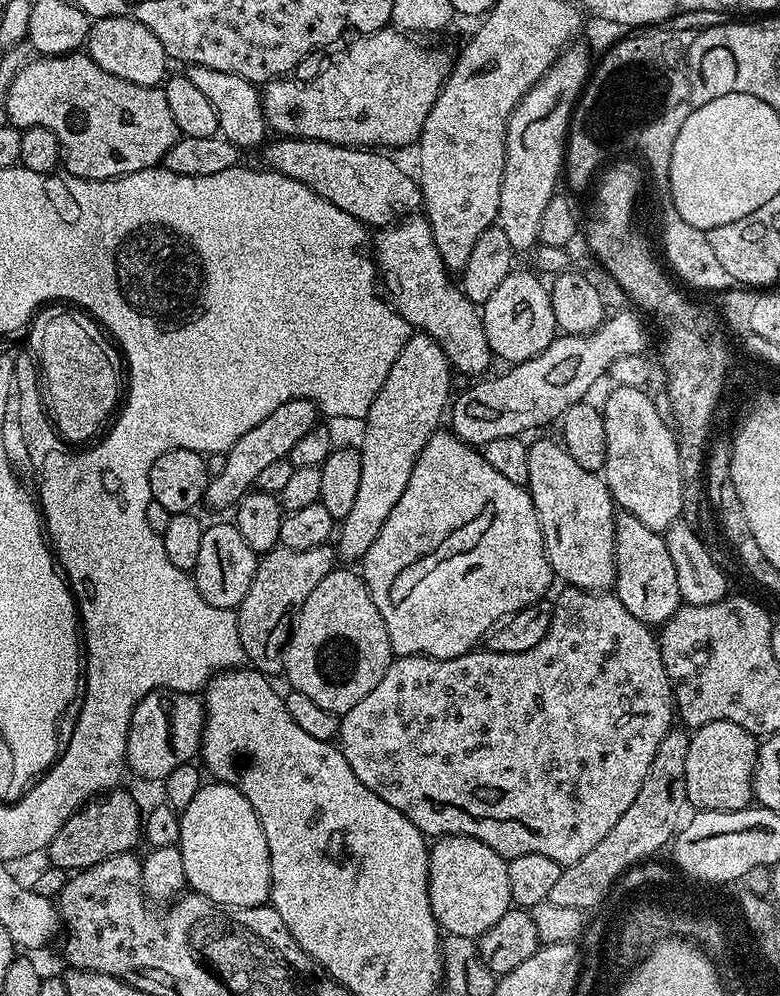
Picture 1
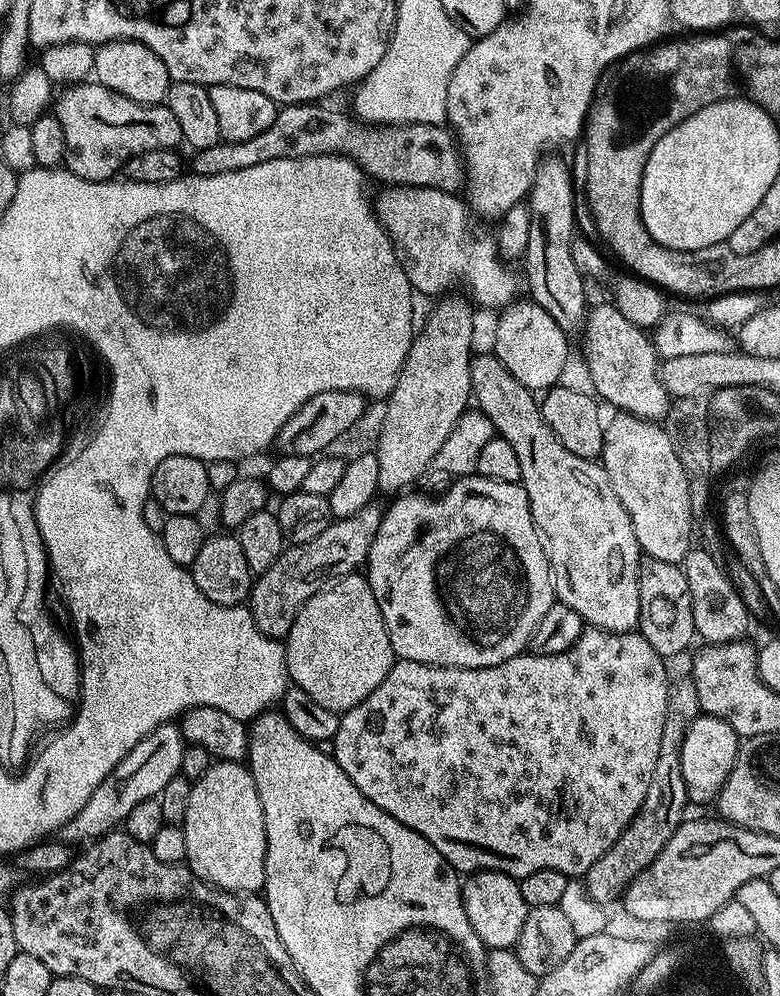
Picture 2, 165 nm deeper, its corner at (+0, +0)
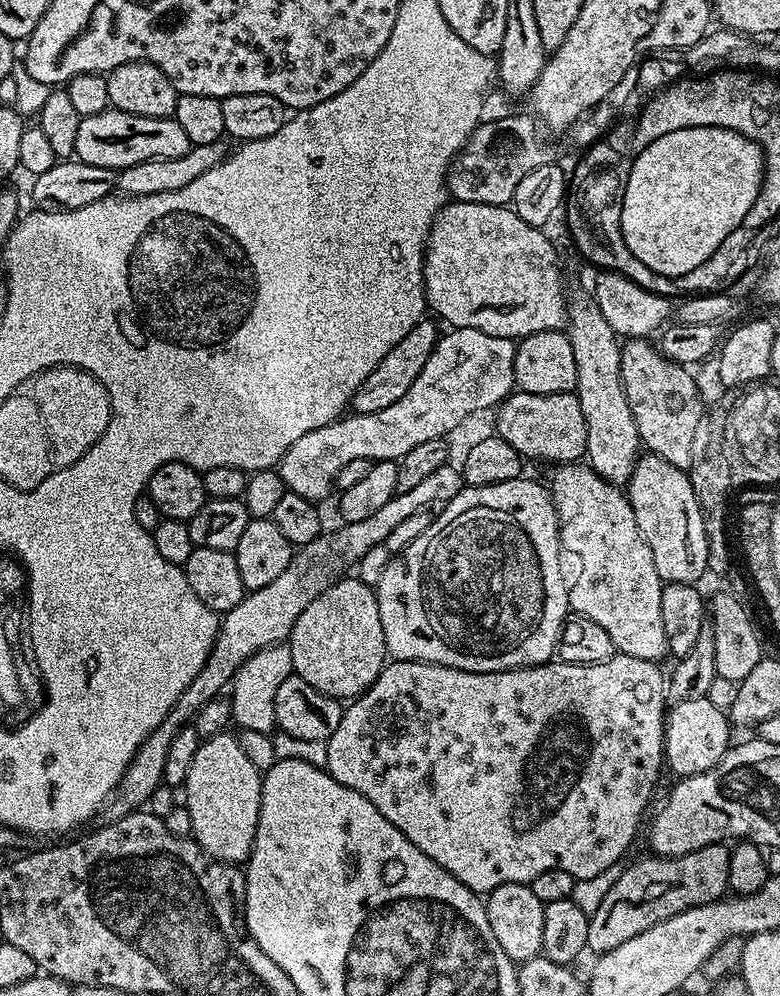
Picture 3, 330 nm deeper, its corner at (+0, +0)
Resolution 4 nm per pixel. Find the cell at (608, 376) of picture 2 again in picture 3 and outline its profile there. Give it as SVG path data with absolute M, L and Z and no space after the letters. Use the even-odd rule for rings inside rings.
M628 338L620 349L620 365L622 366L622 382L626 390L626 402L630 402L630 414L634 414L634 422L638 426L640 443L651 455L662 458L674 466L688 470L694 463L692 451L696 448L696 431L705 423L704 400L700 397L700 388L691 376L689 369L665 358L655 343L644 338Z

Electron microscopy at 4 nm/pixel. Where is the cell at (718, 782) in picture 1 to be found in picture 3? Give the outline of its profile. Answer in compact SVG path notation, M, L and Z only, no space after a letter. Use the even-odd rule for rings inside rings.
M703 696L693 700L677 700L667 709L666 719L664 721L664 759L666 761L667 771L677 772L677 777L693 776L709 772L728 753L730 741L728 741L728 728L730 729L730 720L718 705L712 701L712 698Z

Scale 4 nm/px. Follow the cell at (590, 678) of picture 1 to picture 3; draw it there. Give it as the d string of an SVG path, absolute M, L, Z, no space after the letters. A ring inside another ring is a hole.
M619 654L597 664L549 662L546 664L535 664L529 668L511 668L505 672L467 672L461 668L447 668L441 664L423 664L420 660L392 660L385 663L376 681L368 687L368 691L363 692L361 696L355 697L344 708L342 718L338 722L338 730L334 730L334 734L330 734L330 738L326 741L328 753L325 754L323 763L326 765L327 772L340 782L342 786L346 786L350 790L362 794L362 798L374 802L374 806L378 806L382 818L386 818L391 824L398 826L398 830L402 830L402 834L406 834L406 838L410 838L410 842L414 842L414 846L418 846L418 850L422 850L422 854L426 854L431 860L438 862L438 866L442 866L450 874L454 874L454 878L458 878L458 882L462 882L472 892L487 894L503 884L531 885L532 880L538 878L538 874L543 874L545 870L566 870L566 874L570 874L576 880L600 878L603 877L603 872L610 871L627 854L628 847L631 846L632 839L635 838L636 831L640 828L640 819L643 818L644 811L647 810L648 803L652 800L652 791L655 790L656 783L660 780L660 768L662 772L666 764L664 759L666 672L663 672L660 667L661 665L654 660L630 658Z

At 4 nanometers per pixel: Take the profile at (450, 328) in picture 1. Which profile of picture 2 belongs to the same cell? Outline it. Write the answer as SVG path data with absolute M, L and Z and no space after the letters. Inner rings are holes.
M491 351L472 357L472 395L475 403L480 403L477 404L479 411L495 426L496 435L506 438L518 454L522 470L520 483L524 485L536 529L540 531L542 550L552 570L552 583L556 585L557 601L570 606L570 610L578 610L585 625L607 632L633 631L640 623L638 578L642 553L630 514L626 514L626 506L618 502L618 494L614 494L614 486L610 486L603 463L572 454L547 424L537 397L532 397L535 396L533 389L522 386Z

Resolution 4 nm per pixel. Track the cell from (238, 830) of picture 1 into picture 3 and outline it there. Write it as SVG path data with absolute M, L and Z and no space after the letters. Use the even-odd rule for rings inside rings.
M221 734L205 739L201 743L198 754L194 754L194 762L190 762L190 774L184 779L182 793L183 803L190 810L192 819L191 839L199 844L213 860L222 860L225 864L243 865L252 853L252 843L256 837L256 818L262 786L254 762L250 762L246 750L240 748L239 739L235 735Z

